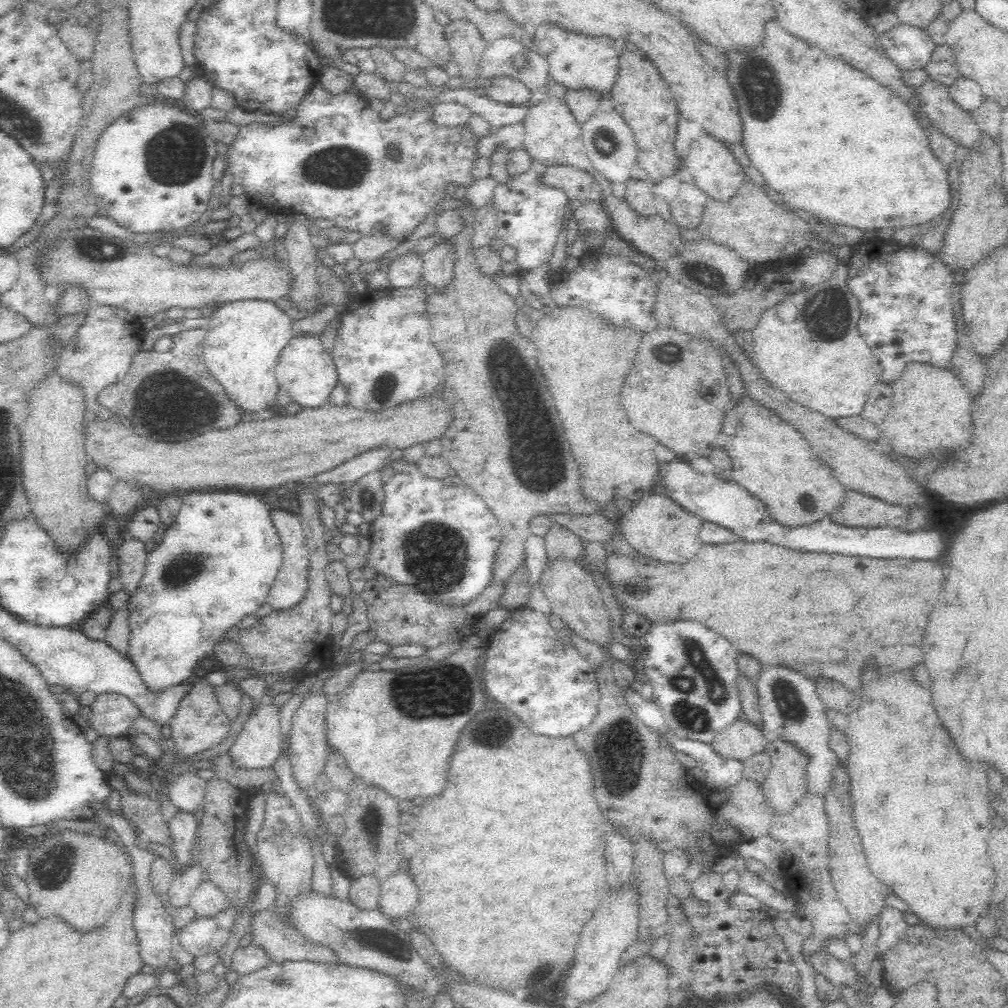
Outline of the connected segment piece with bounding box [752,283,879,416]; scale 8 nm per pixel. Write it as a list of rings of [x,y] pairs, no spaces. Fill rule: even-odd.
[[[822,283],[810,285],[794,294],[778,306],[768,307],[760,316],[756,328],[752,330],[756,356],[754,362],[762,376],[778,390],[784,392],[790,400],[810,410],[822,412],[826,416],[854,416],[862,410],[868,400],[872,384],[879,378],[874,372],[874,360],[868,344],[860,336],[858,328],[861,308],[850,308],[850,326],[844,338],[840,340],[812,340],[802,316],[804,304],[822,292]],[[794,306],[794,308],[792,308]]]

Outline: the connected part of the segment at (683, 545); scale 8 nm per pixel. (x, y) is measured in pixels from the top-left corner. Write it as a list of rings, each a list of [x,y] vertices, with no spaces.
[[[660,492],[650,493],[640,498],[636,506],[620,516],[618,521],[626,541],[639,552],[640,556],[652,557],[658,562],[686,562],[690,560],[690,556],[694,556],[694,552],[698,552],[702,544],[698,540],[698,527],[702,520]]]

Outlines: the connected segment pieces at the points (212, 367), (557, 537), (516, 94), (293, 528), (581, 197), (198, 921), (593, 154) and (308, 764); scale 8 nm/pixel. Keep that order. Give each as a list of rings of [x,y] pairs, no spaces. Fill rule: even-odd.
[[[240,299],[219,303],[211,314],[203,340],[203,358],[210,374],[246,408],[260,411],[261,406],[274,404],[279,386],[275,367],[282,350],[293,337],[293,318],[276,301]]]
[[[556,521],[548,534],[543,537],[545,552],[548,558],[554,558],[556,554],[566,554],[572,558],[582,558],[585,546],[588,543],[576,531]]]
[[[498,75],[484,92],[490,99],[512,106],[530,106],[532,91],[512,77]]]
[[[284,510],[272,511],[274,526],[278,531],[283,546],[283,562],[277,572],[276,580],[270,588],[266,603],[276,612],[290,612],[296,606],[300,606],[306,600],[306,594],[310,590],[310,551],[306,546],[303,526],[299,515],[290,514]]]
[[[546,164],[544,172],[536,177],[539,184],[562,189],[566,197],[573,202],[601,200],[599,186],[595,180],[573,166]]]
[[[230,906],[208,918],[195,916],[176,930],[181,948],[195,957],[220,950],[230,936],[234,915],[238,913]]]
[[[595,110],[588,118],[581,122],[581,131],[584,144],[588,151],[588,158],[594,167],[600,172],[606,174],[606,178],[611,183],[622,183],[630,178],[628,168],[634,162],[636,156],[636,142],[634,142],[634,133],[624,118],[616,110]],[[614,142],[614,146],[612,144]]]
[[[322,687],[320,690],[314,690],[314,692],[310,692],[308,696],[305,696],[301,706],[293,714],[290,736],[290,760],[293,775],[296,777],[300,787],[304,787],[302,782],[312,782],[316,772],[322,770],[329,742],[328,735],[326,735],[326,713],[328,713],[330,702],[330,694],[327,694],[325,688]]]

